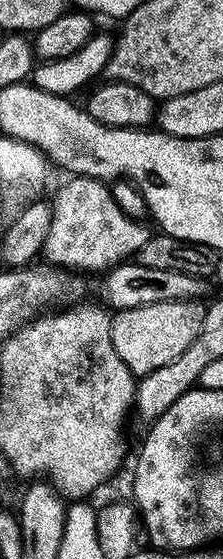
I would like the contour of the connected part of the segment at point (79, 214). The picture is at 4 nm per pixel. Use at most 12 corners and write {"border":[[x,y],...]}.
{"border":[[72,176],[50,198],[42,256],[99,274],[153,235],[104,182]]}

